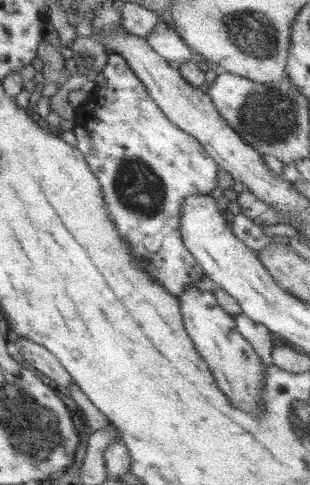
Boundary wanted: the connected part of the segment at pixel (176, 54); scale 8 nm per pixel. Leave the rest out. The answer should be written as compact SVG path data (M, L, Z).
M157 22L145 38L148 45L167 62L177 61L182 64L186 61L196 60L193 49L188 47L181 36L167 22Z

